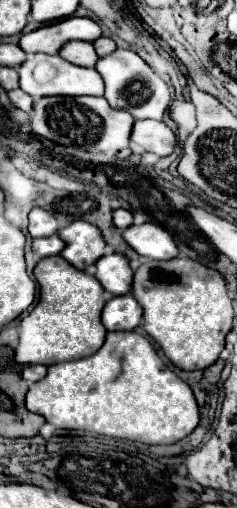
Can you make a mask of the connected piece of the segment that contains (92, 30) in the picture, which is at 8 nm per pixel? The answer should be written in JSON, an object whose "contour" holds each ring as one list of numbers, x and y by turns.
{"contour":[[65,18,59,22,45,24,29,34,23,34,19,46,23,52,43,52,43,54,57,54,59,48,69,40,87,40,93,42,101,36,101,26,91,18]]}

